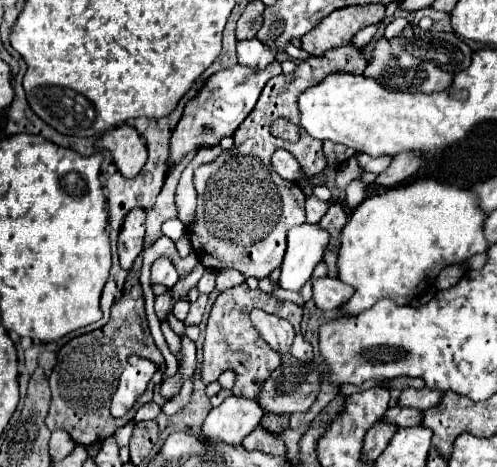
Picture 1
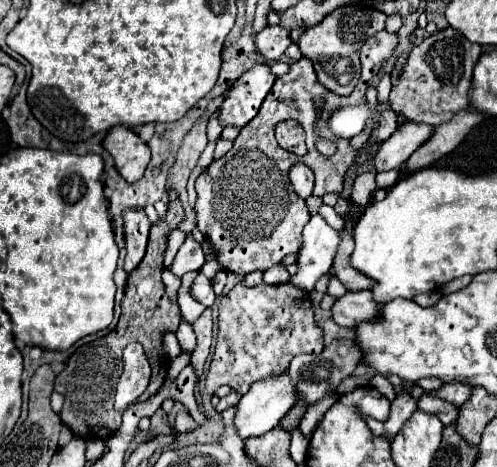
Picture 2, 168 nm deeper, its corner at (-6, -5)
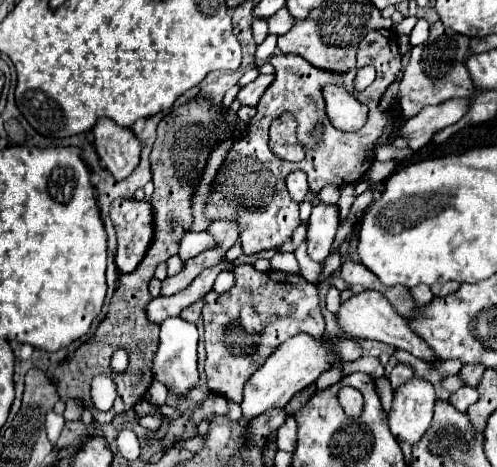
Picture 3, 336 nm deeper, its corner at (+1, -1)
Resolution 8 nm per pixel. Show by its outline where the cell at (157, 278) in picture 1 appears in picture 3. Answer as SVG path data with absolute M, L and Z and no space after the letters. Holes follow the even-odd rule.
M189 231L189 233L183 237L183 241L181 241L179 257L187 261L187 259L199 255L201 251L207 251L207 249L213 249L213 247L217 247L217 241L213 239L213 235L207 235L207 231L203 231L203 233Z

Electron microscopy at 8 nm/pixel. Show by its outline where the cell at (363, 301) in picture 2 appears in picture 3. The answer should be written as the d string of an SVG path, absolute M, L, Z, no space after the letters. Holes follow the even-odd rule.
M363 291L359 295L353 295L351 299L343 301L339 313L337 313L337 319L339 319L339 327L353 335L353 337L363 337L363 339L377 339L377 341L383 341L391 347L397 347L397 349L405 349L409 351L411 355L415 355L417 359L425 361L425 363L437 363L439 359L433 359L433 351L429 351L429 345L409 327L409 321L405 317L401 317L393 305L379 293L379 291Z

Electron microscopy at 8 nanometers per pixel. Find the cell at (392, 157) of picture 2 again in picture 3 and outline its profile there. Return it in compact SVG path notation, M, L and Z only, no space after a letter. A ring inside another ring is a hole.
M449 99L449 103L425 107L419 115L407 119L399 131L407 139L409 147L417 151L427 145L437 131L457 123L465 115L465 107L469 107L469 99Z

